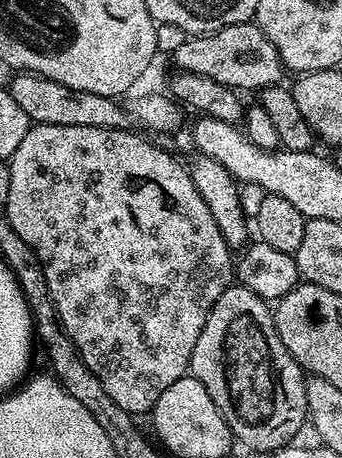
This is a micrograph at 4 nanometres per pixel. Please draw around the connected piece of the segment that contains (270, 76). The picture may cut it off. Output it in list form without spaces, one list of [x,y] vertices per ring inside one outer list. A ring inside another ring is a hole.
[[[251,20],[248,22],[241,22],[240,24],[228,24],[228,28],[220,28],[216,32],[211,34],[195,34],[193,36],[187,36],[184,40],[184,44],[180,44],[180,48],[176,48],[176,52],[172,55],[172,62],[175,62],[175,67],[178,70],[183,70],[184,72],[196,72],[196,76],[208,76],[208,80],[216,80],[216,84],[224,84],[230,87],[232,90],[237,90],[239,92],[245,92],[245,90],[255,90],[255,92],[261,92],[268,86],[277,86],[283,81],[282,74],[284,75],[284,67],[280,56],[276,52],[276,48],[272,44],[272,40],[268,40],[268,36],[262,29],[258,26],[257,21]]]

